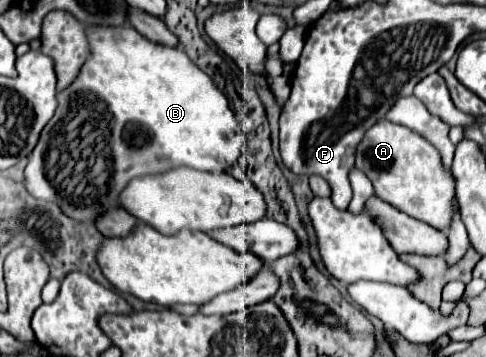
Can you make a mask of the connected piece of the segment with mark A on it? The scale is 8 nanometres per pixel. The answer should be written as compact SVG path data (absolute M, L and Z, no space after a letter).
M380 119L358 145L356 167L370 177L382 201L440 231L450 229L452 215L456 213L456 183L452 169L444 167L438 149L416 131Z

